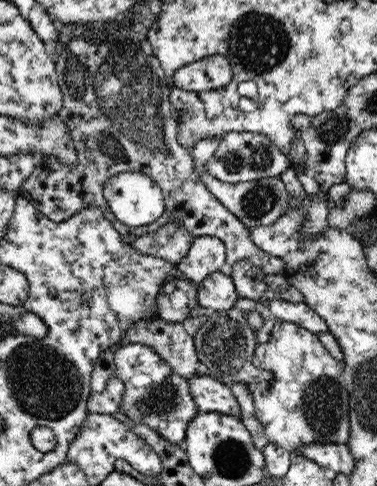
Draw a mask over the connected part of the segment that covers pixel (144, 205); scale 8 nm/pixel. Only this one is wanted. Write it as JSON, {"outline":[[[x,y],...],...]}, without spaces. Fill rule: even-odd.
{"outline":[[[121,172],[103,183],[103,198],[113,215],[130,227],[147,226],[164,212],[164,195],[159,184],[149,175],[139,172]]]}

